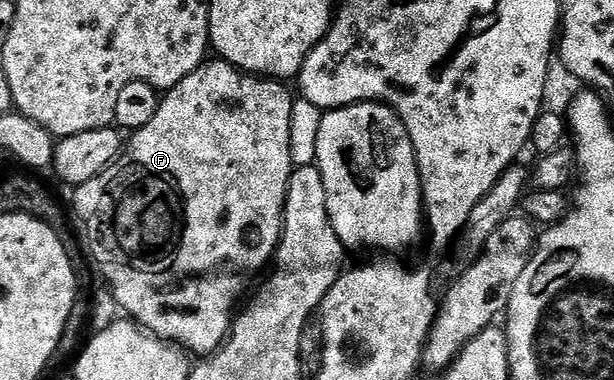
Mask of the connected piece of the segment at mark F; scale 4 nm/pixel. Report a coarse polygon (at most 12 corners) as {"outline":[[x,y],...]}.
{"outline":[[210,59],[73,208],[197,358],[281,243],[295,96]]}

